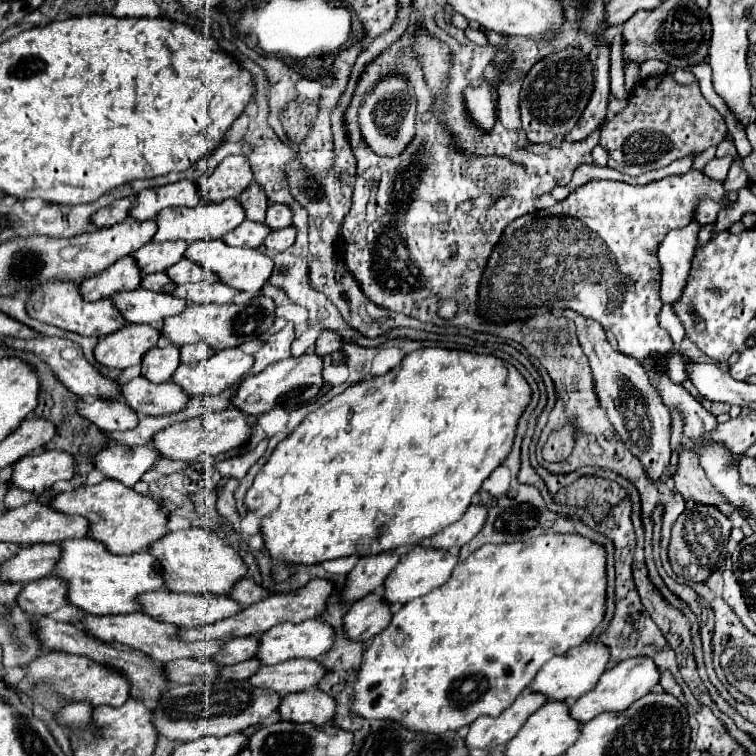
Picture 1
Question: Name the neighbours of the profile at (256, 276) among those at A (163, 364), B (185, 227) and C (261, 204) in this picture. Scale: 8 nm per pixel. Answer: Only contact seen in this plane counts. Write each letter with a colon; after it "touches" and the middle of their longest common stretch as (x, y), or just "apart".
A: apart
B: touches (206, 240)
C: apart

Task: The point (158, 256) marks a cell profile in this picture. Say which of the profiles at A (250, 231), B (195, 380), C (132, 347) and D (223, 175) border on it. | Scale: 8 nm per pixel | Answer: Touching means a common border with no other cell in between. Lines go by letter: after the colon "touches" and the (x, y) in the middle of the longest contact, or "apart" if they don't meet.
A: apart
B: apart
C: apart
D: apart

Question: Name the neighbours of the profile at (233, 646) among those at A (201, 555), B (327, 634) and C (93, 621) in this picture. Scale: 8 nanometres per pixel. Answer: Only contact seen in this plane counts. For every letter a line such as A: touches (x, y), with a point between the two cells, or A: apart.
A: apart
B: touches (258, 647)
C: touches (219, 649)

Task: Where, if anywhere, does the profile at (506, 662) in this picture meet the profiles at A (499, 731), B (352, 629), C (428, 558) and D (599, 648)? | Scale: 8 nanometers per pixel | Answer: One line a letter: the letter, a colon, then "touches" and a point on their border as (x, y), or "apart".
A: touches (501, 711)
B: touches (381, 631)
C: touches (434, 588)
D: touches (552, 656)

